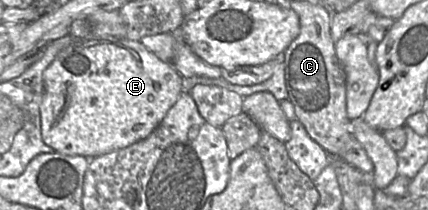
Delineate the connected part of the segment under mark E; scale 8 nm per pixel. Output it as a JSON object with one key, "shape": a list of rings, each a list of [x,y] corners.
{"shape":[[[75,39],[43,72],[41,136],[55,152],[88,159],[148,137],[183,91],[183,77],[140,41]]]}

